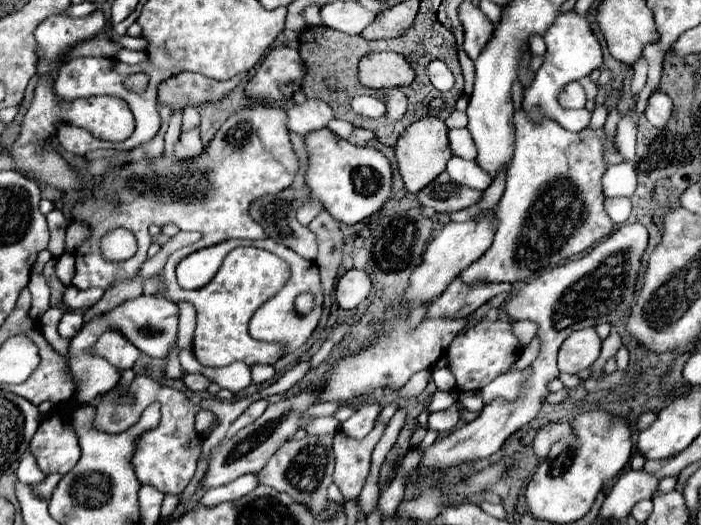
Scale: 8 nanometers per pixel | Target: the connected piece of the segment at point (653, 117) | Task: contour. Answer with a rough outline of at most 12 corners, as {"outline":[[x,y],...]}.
{"outline":[[651,93],[645,117],[663,129],[673,103],[665,93]]}

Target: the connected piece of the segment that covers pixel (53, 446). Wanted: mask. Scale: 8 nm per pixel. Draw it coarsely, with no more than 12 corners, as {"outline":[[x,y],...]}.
{"outline":[[71,405],[49,411],[31,439],[45,475],[69,473],[81,455]]}

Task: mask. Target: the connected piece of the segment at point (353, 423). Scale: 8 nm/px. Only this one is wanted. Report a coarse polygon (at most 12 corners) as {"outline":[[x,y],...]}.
{"outline":[[363,403],[341,423],[341,429],[363,439],[381,413],[379,405]]}

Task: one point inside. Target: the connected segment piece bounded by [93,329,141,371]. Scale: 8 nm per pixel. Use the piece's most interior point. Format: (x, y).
(121, 353)

